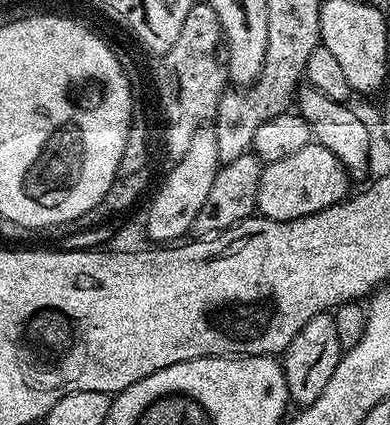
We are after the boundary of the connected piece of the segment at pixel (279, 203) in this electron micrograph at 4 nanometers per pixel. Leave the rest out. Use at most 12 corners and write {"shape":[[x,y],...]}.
{"shape":[[310,143],[262,168],[256,212],[297,221],[346,200],[351,174]]}

